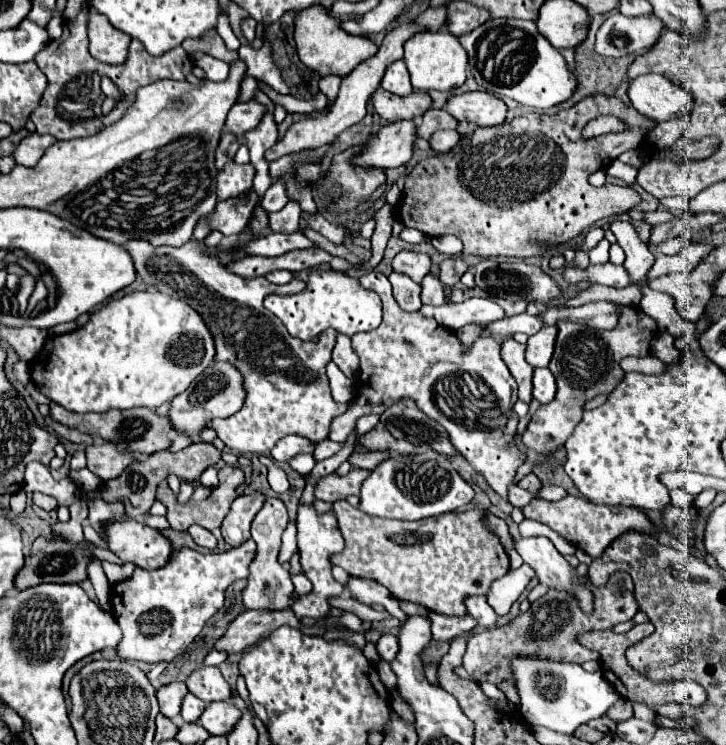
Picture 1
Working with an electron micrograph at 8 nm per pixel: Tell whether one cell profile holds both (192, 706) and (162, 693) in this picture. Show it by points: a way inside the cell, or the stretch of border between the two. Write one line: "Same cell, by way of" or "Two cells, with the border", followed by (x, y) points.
Two cells, with the border (179, 720), (183, 700), (185, 699), (185, 696), (188, 693)

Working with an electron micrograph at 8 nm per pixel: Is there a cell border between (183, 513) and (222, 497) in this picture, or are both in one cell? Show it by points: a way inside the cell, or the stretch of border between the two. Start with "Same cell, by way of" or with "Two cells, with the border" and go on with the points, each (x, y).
Same cell, by way of (213, 498)

